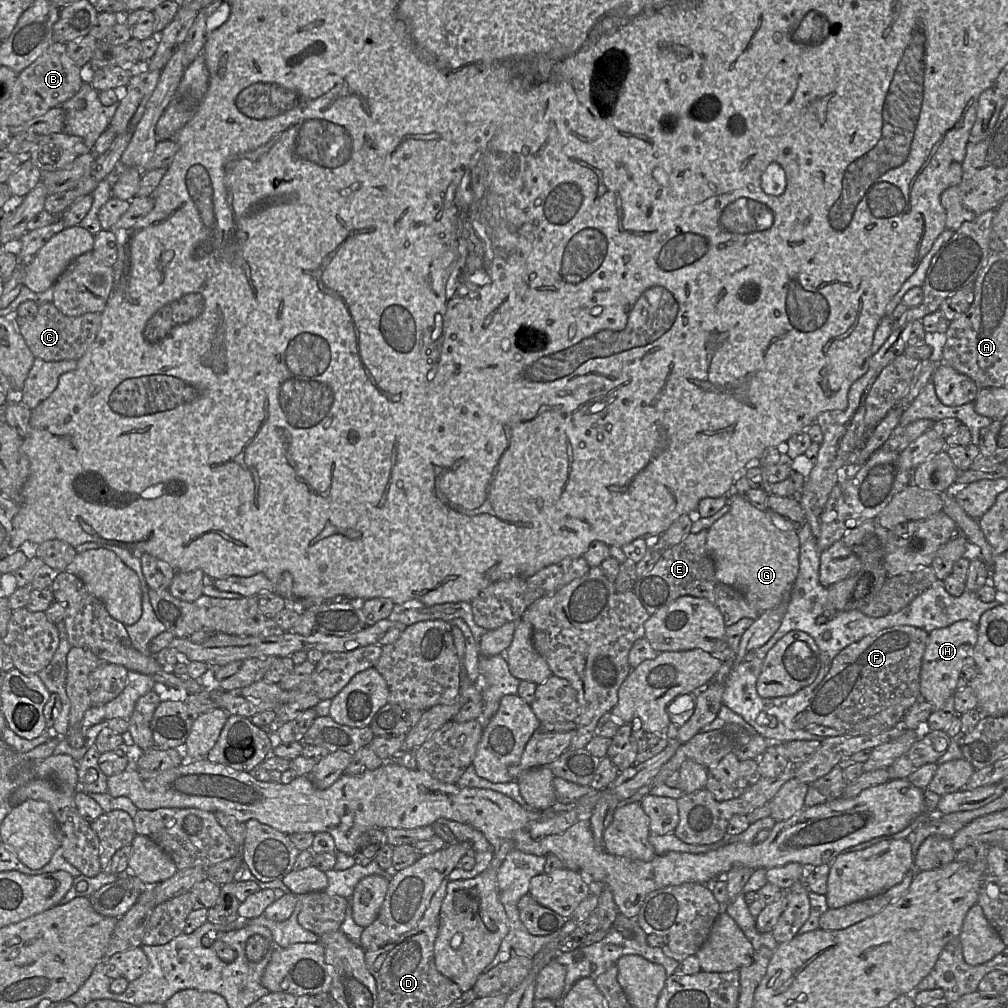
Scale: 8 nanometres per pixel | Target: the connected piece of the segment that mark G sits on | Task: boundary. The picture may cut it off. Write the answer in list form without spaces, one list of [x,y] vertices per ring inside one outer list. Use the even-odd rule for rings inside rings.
[[[733,495],[728,503],[730,506],[729,512],[718,519],[713,525],[708,529],[706,546],[707,550],[712,557],[715,564],[715,575],[718,581],[728,586],[731,586],[742,593],[747,603],[754,609],[756,609],[760,615],[765,611],[771,610],[777,607],[791,592],[792,586],[798,576],[799,571],[799,552],[800,552],[800,541],[798,538],[797,530],[782,530],[779,528],[772,518],[772,516],[767,511],[761,511],[754,507],[745,497],[741,495]]]

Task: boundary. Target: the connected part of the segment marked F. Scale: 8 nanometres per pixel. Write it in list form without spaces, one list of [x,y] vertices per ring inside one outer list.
[[[900,625],[868,635],[844,648],[812,692],[805,710],[795,716],[800,729],[810,724],[836,729],[843,736],[878,735],[902,726],[906,711],[920,694],[920,670],[929,633]]]

